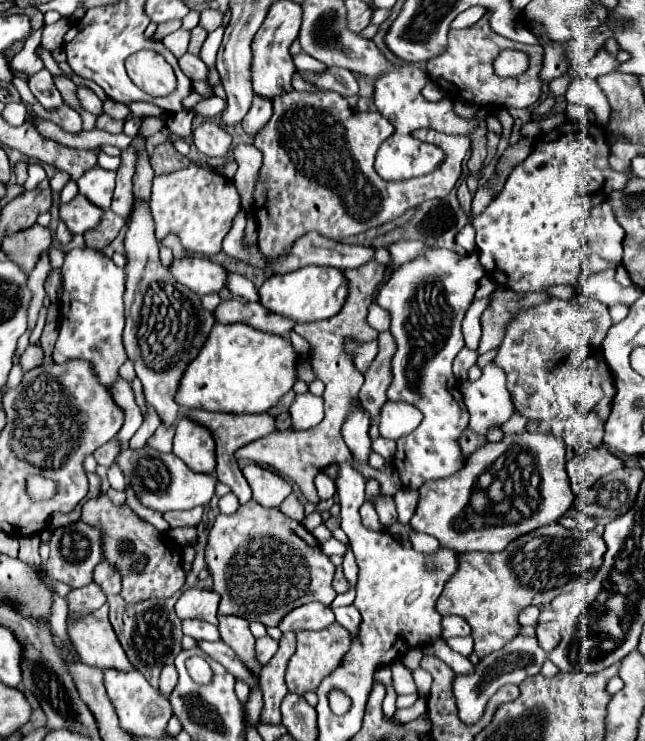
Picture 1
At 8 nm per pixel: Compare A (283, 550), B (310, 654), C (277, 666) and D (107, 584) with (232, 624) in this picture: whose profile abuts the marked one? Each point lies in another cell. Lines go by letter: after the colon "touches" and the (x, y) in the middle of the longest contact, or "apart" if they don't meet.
A: touches (234, 615)
B: apart
C: touches (261, 672)
D: apart

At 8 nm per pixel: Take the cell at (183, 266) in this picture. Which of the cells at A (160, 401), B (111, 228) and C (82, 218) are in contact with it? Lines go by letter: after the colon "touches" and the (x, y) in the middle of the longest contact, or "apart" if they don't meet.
A: touches (182, 284)
B: apart
C: apart

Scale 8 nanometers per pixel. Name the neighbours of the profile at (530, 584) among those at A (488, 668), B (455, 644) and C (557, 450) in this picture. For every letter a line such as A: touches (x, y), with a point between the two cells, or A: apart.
A: touches (500, 648)
B: touches (473, 643)
C: touches (509, 543)

